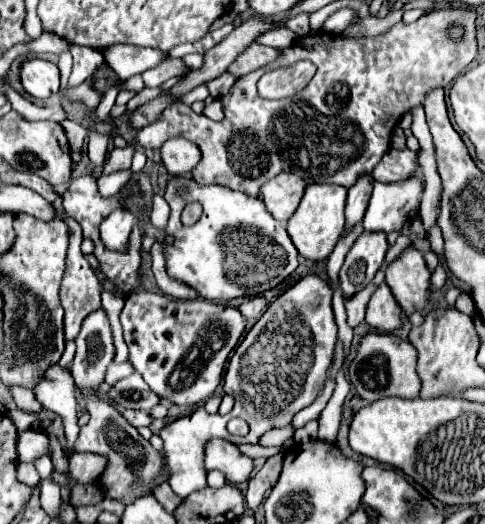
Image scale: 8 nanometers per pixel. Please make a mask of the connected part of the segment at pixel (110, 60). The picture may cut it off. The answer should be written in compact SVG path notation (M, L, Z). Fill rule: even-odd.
M115 44L105 48L105 62L123 80L135 74L143 74L145 70L155 68L163 60L167 60L167 54L157 48L137 48L129 44Z

